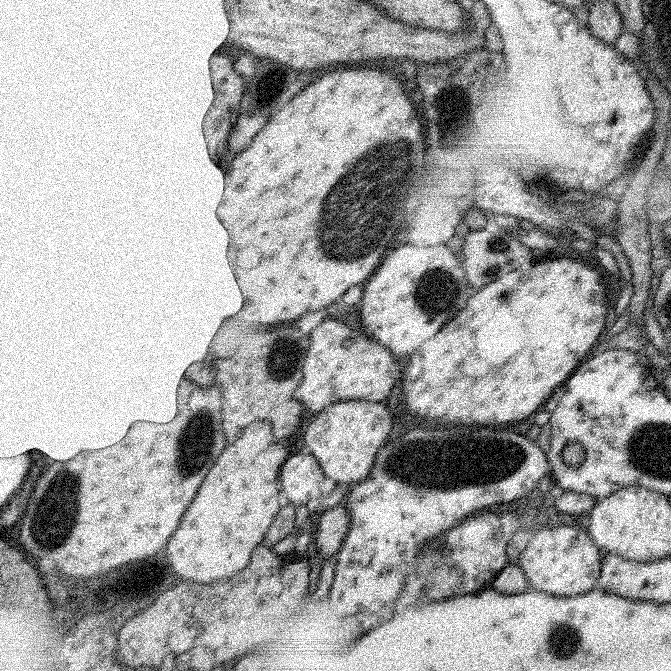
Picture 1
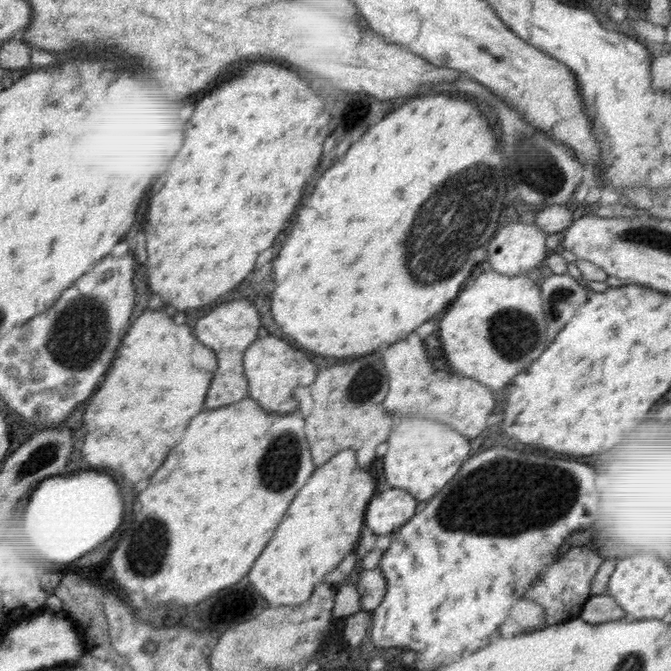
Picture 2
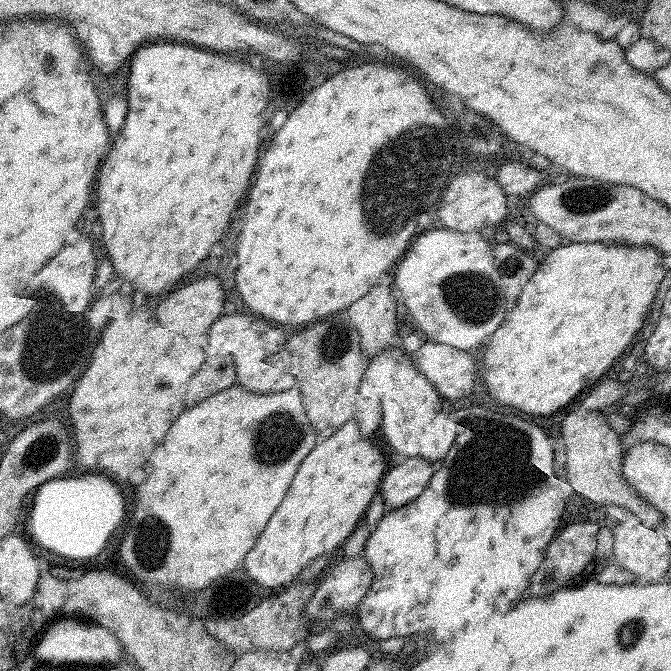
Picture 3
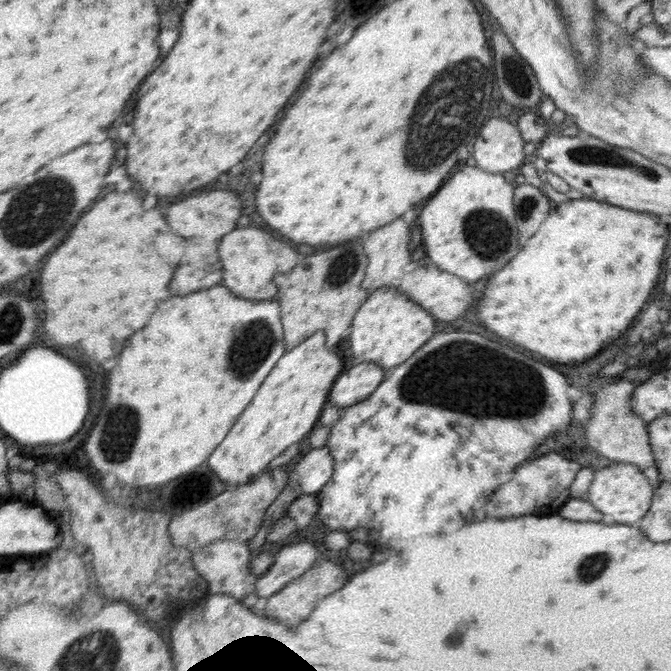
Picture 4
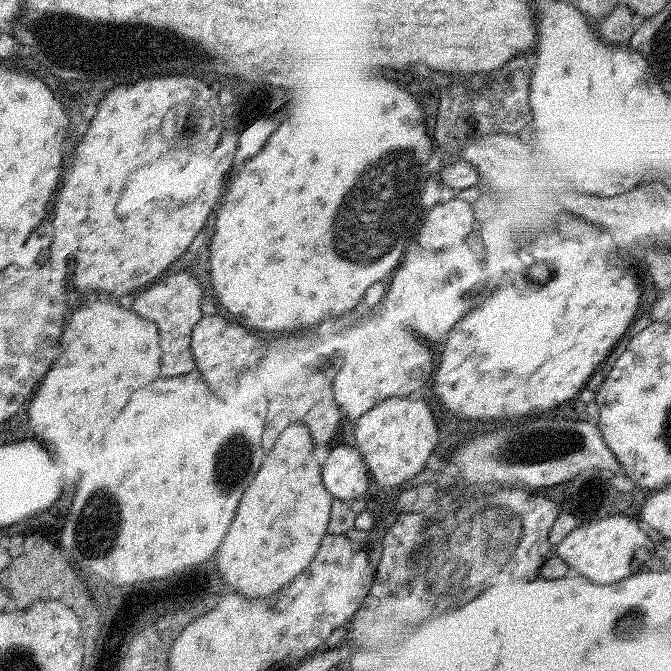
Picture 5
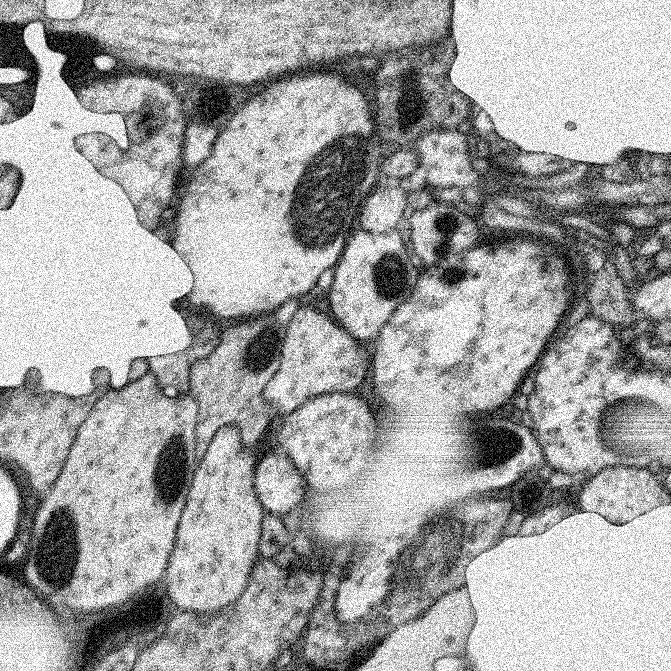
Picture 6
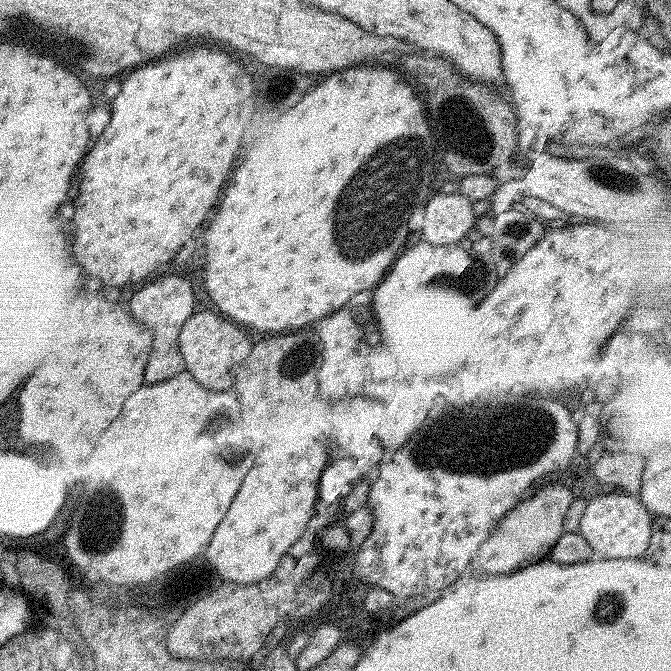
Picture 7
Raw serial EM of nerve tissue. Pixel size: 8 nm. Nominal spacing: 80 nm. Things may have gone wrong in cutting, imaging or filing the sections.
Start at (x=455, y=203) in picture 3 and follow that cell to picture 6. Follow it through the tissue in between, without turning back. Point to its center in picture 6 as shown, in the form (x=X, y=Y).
(x=386, y=207)

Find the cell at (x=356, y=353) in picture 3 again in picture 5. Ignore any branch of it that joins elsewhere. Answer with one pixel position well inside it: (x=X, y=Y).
(x=298, y=378)

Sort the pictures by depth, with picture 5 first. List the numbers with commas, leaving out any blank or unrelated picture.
5, 6, 1, 7, 2, 4, 3

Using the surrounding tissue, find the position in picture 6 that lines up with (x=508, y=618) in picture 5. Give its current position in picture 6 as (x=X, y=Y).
(x=466, y=624)

